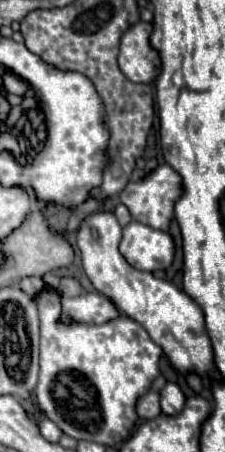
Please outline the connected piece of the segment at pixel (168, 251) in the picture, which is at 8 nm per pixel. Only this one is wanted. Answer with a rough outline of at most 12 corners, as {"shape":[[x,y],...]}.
{"shape":[[141,222],[123,228],[119,250],[133,268],[169,268],[171,234]]}

